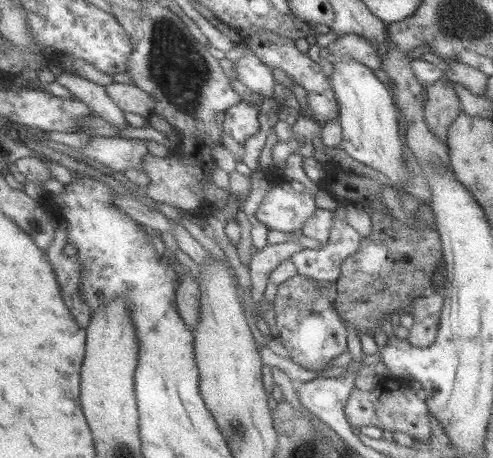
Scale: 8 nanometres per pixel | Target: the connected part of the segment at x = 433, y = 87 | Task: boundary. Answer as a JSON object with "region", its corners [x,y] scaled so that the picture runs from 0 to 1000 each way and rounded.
{"region":[[[886,175],[866,188],[864,197],[868,214],[860,223],[860,264],[878,286],[878,293],[890,301],[890,310],[895,310],[899,319],[905,319],[909,310],[907,282],[913,277],[917,262],[923,262],[923,255],[937,240],[935,227],[927,214],[927,207],[923,207],[923,199],[919,199],[919,190],[913,179]]]}

